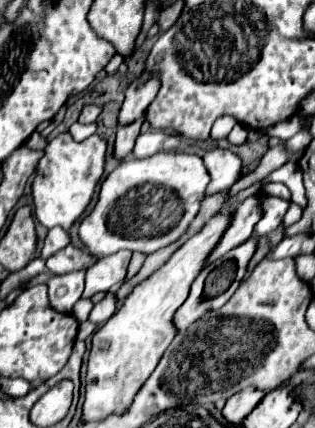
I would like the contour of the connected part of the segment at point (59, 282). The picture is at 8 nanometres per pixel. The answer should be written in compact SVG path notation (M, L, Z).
M77 271L61 277L41 273L31 279L24 289L31 285L45 283L49 289L49 305L53 305L53 309L61 313L71 313L73 305L79 301L83 293L83 279L85 279L85 271Z

